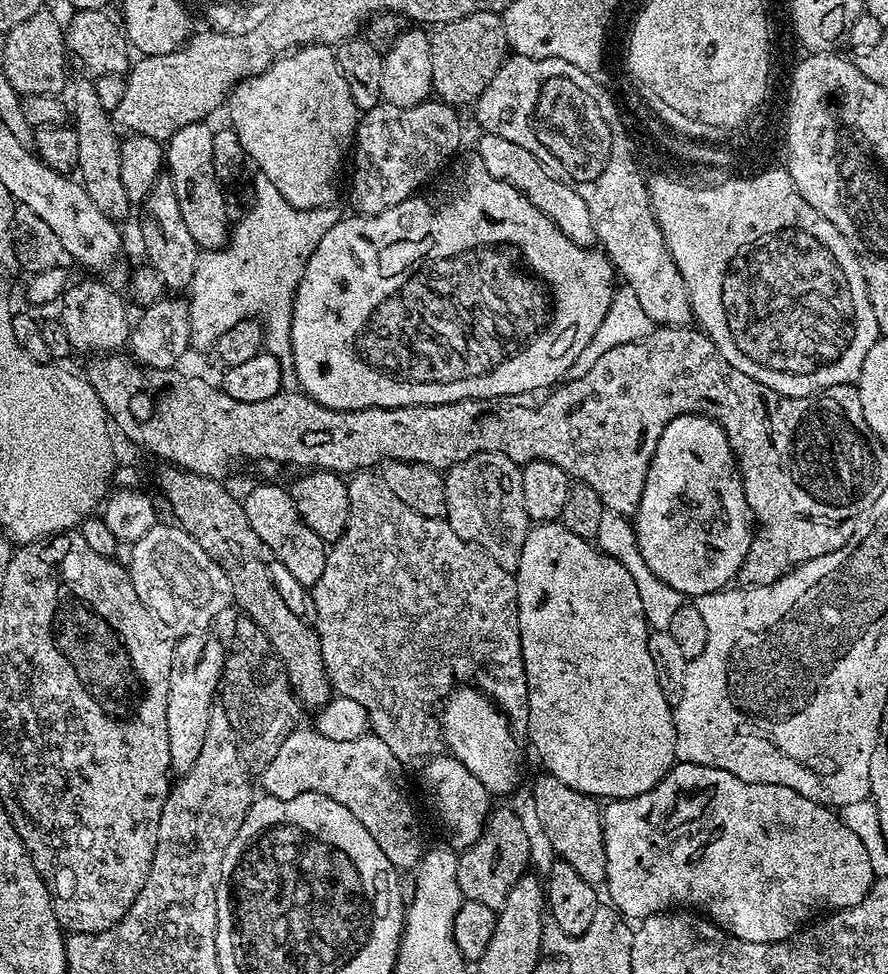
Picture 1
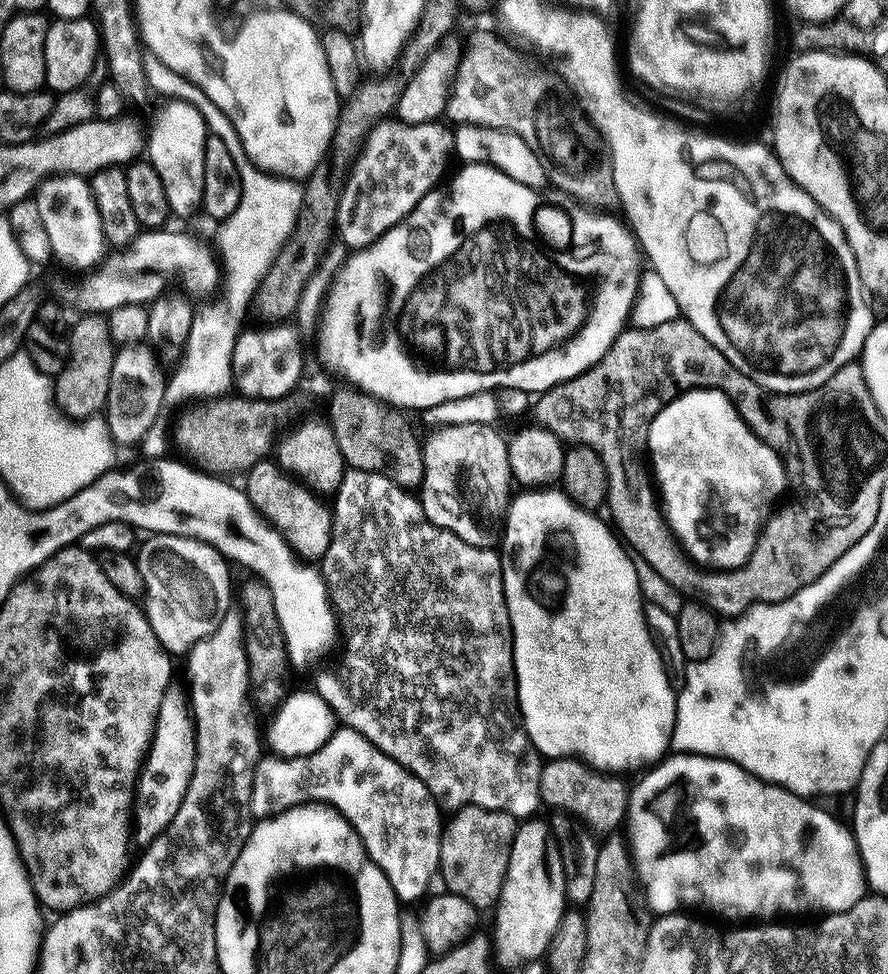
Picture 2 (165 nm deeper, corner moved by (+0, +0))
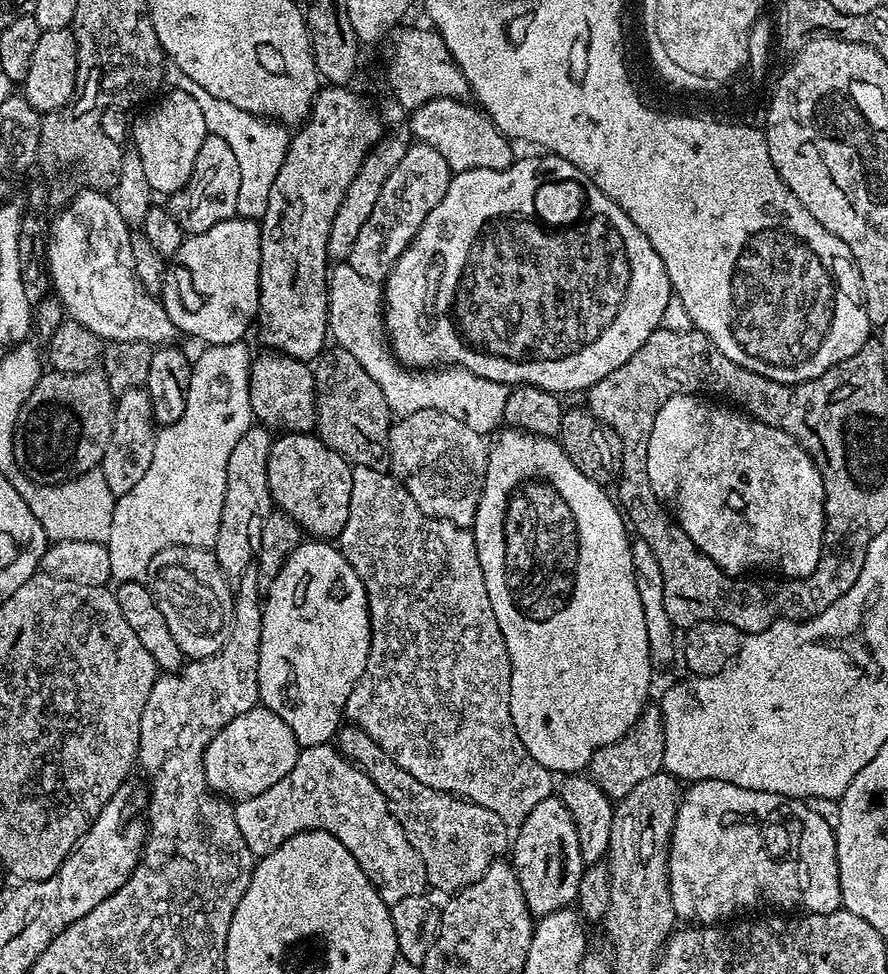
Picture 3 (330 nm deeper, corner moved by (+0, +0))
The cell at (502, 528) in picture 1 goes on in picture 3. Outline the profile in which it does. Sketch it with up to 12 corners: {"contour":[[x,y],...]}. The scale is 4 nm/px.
{"contour":[[438,410],[399,417],[391,471],[432,519],[467,529],[489,441]]}

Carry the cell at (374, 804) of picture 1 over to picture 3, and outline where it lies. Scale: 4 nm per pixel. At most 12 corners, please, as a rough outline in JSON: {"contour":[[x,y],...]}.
{"contour":[[327,743],[235,805],[259,858],[338,838],[384,904],[426,866],[363,767]]}

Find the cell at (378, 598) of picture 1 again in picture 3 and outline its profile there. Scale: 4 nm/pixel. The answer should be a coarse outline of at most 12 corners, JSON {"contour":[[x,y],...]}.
{"contour":[[355,466],[370,654],[344,716],[518,826],[554,776],[510,718],[475,535]]}

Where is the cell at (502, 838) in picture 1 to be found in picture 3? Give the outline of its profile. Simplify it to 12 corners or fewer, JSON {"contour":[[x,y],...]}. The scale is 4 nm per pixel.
{"contour":[[382,746],[368,776],[433,889],[461,892],[509,851],[486,806],[434,790]]}

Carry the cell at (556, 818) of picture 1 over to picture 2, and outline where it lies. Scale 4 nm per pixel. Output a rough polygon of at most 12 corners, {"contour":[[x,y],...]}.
{"contour":[[574,756],[544,764],[540,799],[597,833],[625,823],[630,784]]}

